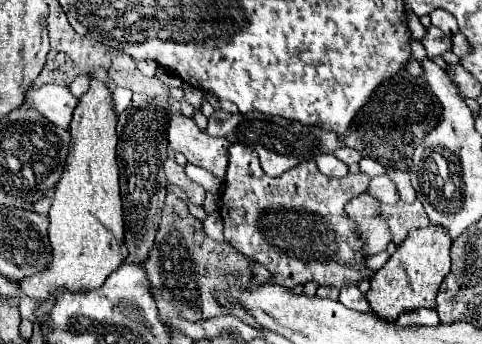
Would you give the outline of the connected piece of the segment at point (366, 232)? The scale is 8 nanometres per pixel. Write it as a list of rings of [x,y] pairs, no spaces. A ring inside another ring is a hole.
[[[362,193],[354,197],[346,205],[346,213],[358,223],[358,231],[366,243],[364,249],[368,251],[368,255],[384,251],[386,245],[392,241],[388,223],[380,213],[380,201],[370,193]]]

